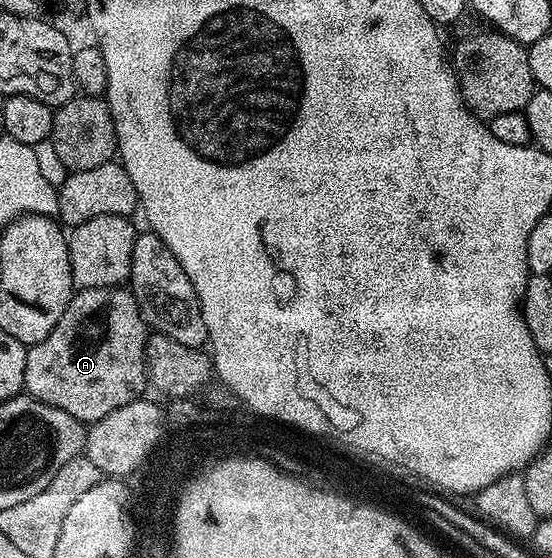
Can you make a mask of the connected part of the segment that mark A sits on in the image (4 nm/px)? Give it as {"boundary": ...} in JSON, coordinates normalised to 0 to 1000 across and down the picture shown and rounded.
{"boundary":[[[232,513],[145,516],[89,602],[47,627],[43,699],[156,762],[208,740],[266,694],[263,579],[266,586],[264,566]]]}

